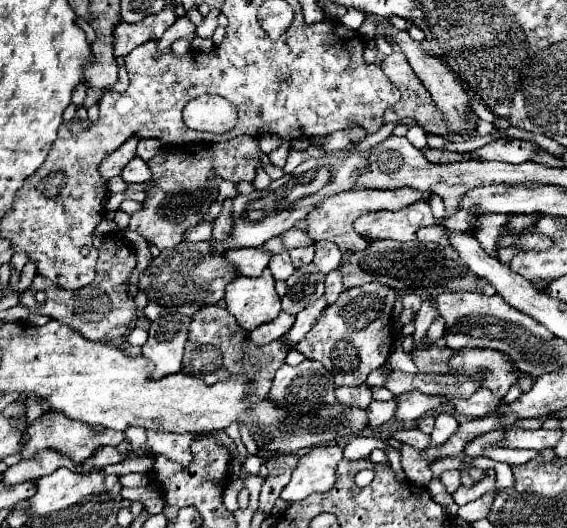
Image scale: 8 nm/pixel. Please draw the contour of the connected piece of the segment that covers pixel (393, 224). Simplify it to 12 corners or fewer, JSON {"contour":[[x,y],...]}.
{"contour":[[429,204],[373,212],[355,220],[369,240],[415,240],[435,224]]}

